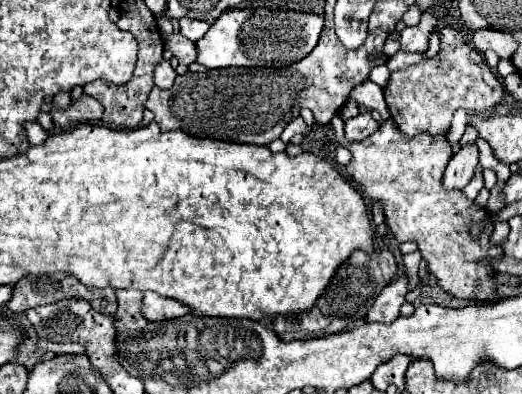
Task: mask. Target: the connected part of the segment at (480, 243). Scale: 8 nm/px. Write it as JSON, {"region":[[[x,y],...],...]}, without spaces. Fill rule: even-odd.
{"region":[[[336,115],[332,119],[332,129],[336,133],[336,139],[340,145],[344,145],[350,153],[352,153],[352,161],[346,165],[346,173],[350,175],[352,183],[372,199],[372,203],[380,203],[386,215],[386,225],[390,227],[390,231],[394,233],[394,237],[404,243],[404,241],[414,241],[424,257],[424,261],[428,263],[428,271],[438,279],[438,285],[452,297],[458,299],[472,299],[472,297],[484,297],[482,301],[478,301],[478,305],[492,305],[498,303],[502,297],[498,295],[496,287],[494,287],[494,269],[484,265],[482,261],[486,259],[500,259],[504,255],[502,247],[490,245],[490,235],[494,231],[492,223],[488,221],[488,211],[478,207],[476,201],[466,199],[466,195],[462,191],[448,191],[442,185],[442,175],[444,169],[452,157],[452,149],[450,143],[446,141],[444,135],[416,135],[414,139],[402,135],[398,131],[398,127],[394,127],[394,121],[388,119],[384,125],[380,125],[380,129],[370,135],[364,141],[346,141],[344,139],[344,123],[340,119],[340,115]],[[472,223],[480,223],[482,225],[482,233],[480,237],[472,237],[470,235],[470,227]]]}

